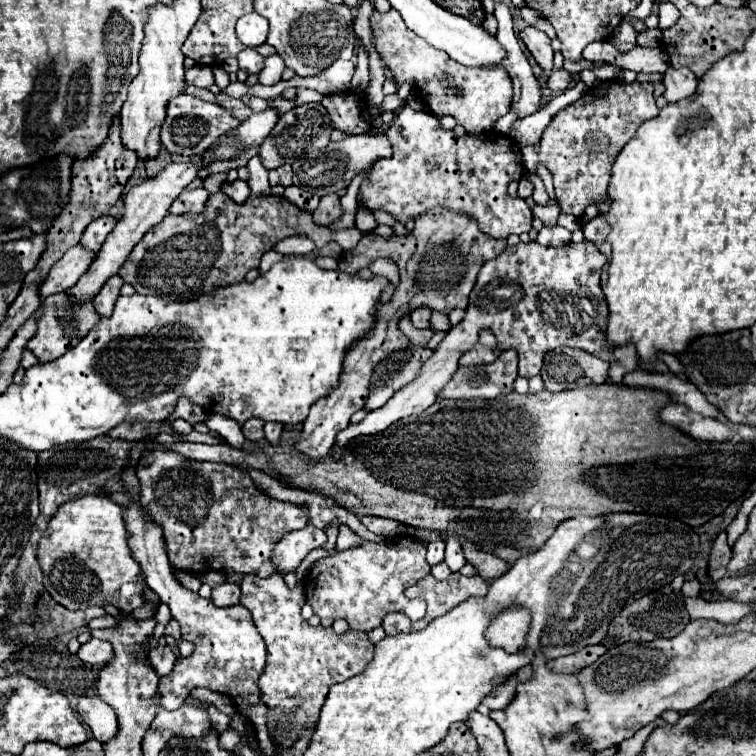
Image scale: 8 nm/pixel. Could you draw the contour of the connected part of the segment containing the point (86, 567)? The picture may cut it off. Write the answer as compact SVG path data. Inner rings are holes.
M82 496L62 504L56 510L56 516L48 522L44 536L38 542L38 562L44 576L46 592L64 608L68 610L86 610L88 606L102 606L104 602L114 604L122 612L132 612L142 606L142 588L144 580L140 576L140 566L134 562L128 538L126 538L126 524L122 520L122 508L108 500L106 496ZM130 584L132 592L122 592L122 586Z

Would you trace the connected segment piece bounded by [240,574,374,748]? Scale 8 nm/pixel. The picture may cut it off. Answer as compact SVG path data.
M244 574L240 588L242 588L240 604L250 610L254 626L258 628L268 648L266 666L258 682L260 698L264 698L264 704L268 706L268 732L274 744L280 744L280 748L290 748L302 736L306 728L316 726L320 708L328 696L330 686L344 682L346 678L352 678L366 668L366 664L374 656L374 644L370 644L370 640L366 638L366 632L350 630L346 634L336 634L332 627L310 626L308 620L304 620L300 614L300 608L306 602L304 590L300 584L294 590L290 590L284 584L284 578L280 576L258 578L258 576Z

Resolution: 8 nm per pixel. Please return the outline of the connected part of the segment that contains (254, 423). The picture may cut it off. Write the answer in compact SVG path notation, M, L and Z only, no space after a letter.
M250 418L244 426L242 426L242 434L246 436L246 440L250 442L262 442L264 440L264 422L258 418Z

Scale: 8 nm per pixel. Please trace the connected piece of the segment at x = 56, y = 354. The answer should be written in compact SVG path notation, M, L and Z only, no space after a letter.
M64 292L48 296L42 302L42 318L38 320L38 332L36 336L26 344L26 348L38 358L38 364L46 364L52 362L56 358L60 358L62 354L66 354L70 348L74 348L90 330L94 324L98 324L100 316L96 314L92 302L88 304L74 304L68 300L68 296Z

